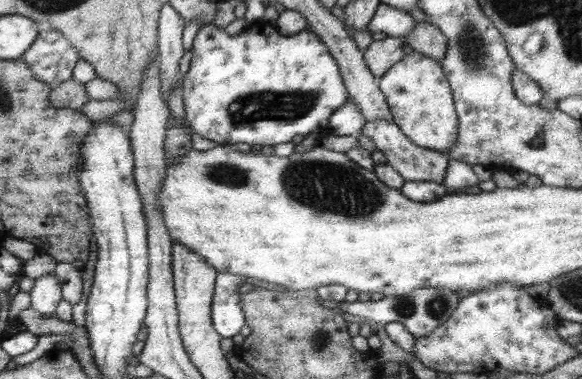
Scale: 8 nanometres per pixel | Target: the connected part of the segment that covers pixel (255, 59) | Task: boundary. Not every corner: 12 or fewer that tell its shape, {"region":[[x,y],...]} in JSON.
{"region":[[195,34],[183,118],[218,145],[329,134],[347,90],[315,34]]}

